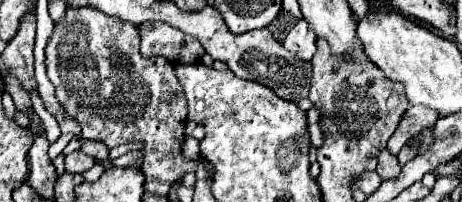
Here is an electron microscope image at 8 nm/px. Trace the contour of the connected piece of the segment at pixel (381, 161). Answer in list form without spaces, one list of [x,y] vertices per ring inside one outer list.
[[[382,150],[382,156],[378,156],[378,168],[376,168],[376,172],[384,180],[390,180],[393,178],[393,173],[400,173],[400,171],[397,157],[390,156],[386,150]]]

